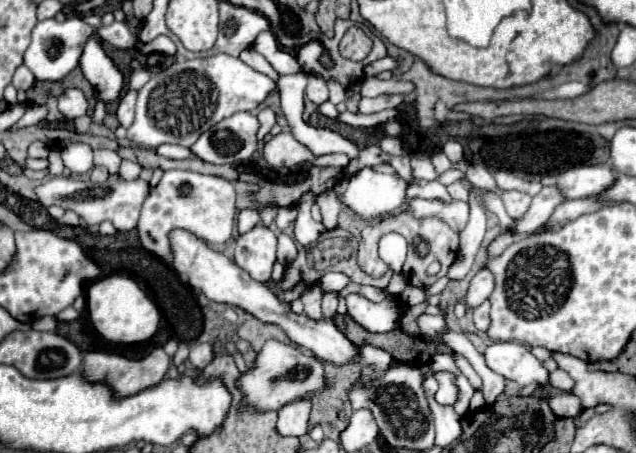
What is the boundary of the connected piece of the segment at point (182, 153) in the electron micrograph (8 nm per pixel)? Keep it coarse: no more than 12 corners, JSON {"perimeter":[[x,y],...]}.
{"perimeter":[[161,145],[157,153],[167,159],[191,159],[193,151],[181,145]]}

